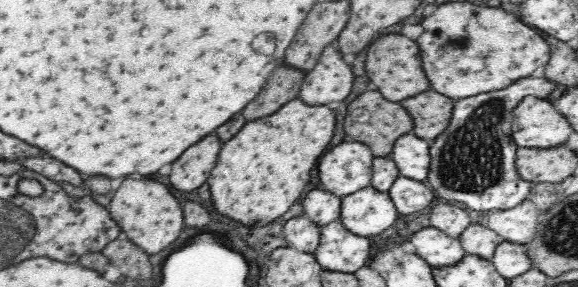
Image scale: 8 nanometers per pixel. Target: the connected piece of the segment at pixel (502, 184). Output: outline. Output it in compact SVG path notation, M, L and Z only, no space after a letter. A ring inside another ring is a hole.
M522 78L504 90L458 100L454 104L450 126L428 148L431 161L426 184L432 188L434 196L452 204L470 207L484 215L493 208L508 210L526 200L530 185L517 171L519 146L512 140L506 114L510 116L524 96L532 94L546 98L552 90L554 84L546 78Z

